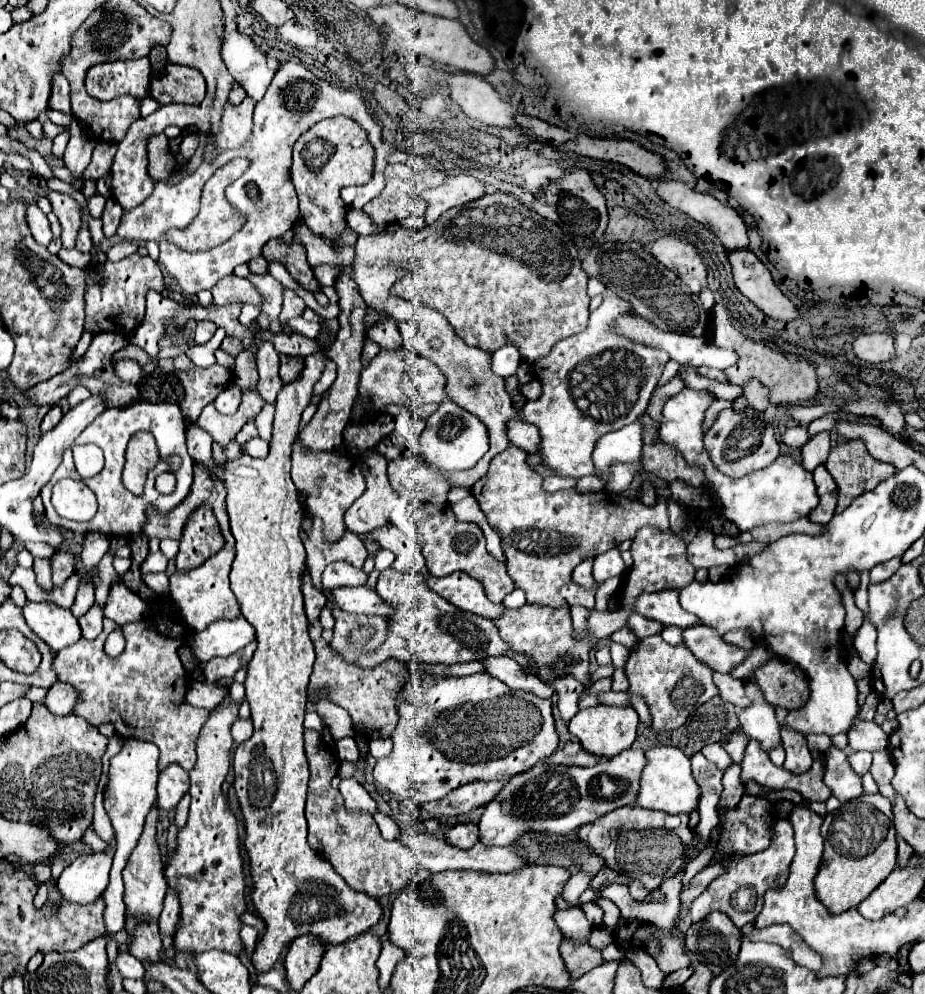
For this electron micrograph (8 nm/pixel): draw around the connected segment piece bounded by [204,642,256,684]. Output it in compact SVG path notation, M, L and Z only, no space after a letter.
M256 642L248 644L246 648L242 648L240 652L228 656L228 658L212 658L204 666L204 680L208 684L214 684L220 678L232 678L240 668L248 666L248 662L254 656L254 650L256 650Z

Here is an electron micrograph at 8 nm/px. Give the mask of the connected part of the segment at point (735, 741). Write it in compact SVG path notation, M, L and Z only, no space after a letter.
M736 731L722 744L722 747L730 754L730 758L738 764L742 760L742 756L744 756L748 740L750 740L748 736L740 731Z

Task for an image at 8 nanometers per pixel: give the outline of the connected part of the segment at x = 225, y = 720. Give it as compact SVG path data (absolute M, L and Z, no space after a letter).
M230 694L210 712L210 718L200 730L196 742L198 762L190 770L190 816L184 830L178 832L178 848L170 858L166 868L168 886L178 890L180 898L180 924L174 936L174 946L178 950L204 952L210 948L238 954L244 944L238 936L242 924L238 916L246 912L244 900L244 872L238 846L236 818L228 808L228 800L222 796L220 778L228 776L230 752L234 740L230 736L230 726L238 720L240 704L230 700Z

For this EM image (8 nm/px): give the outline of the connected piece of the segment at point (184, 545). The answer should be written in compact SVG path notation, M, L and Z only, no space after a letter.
M202 504L184 524L180 552L176 556L178 570L192 570L204 564L212 554L224 548L224 538L210 504Z

